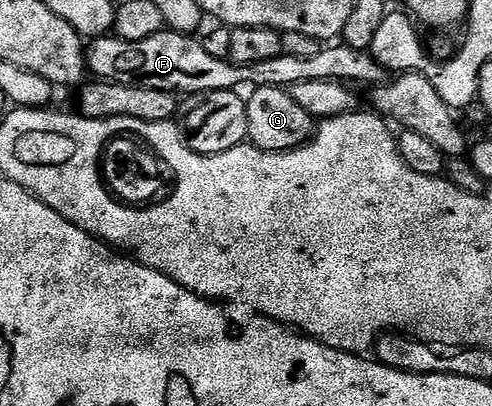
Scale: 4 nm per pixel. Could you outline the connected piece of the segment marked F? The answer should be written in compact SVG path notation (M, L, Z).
M165 30L154 38L142 42L126 42L115 34L95 37L86 48L86 68L96 80L109 80L111 84L133 84L150 90L166 90L177 94L213 92L239 89L239 84L249 84L249 89L283 88L298 82L338 80L349 85L379 86L389 79L388 73L372 56L371 51L354 50L342 42L321 47L314 58L279 56L267 62L234 64L231 59L214 58L205 50L195 35Z

